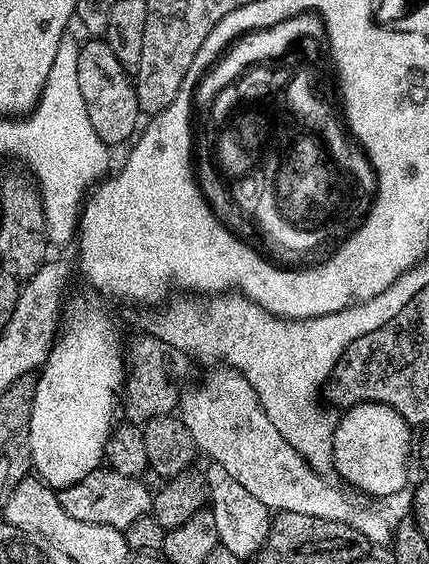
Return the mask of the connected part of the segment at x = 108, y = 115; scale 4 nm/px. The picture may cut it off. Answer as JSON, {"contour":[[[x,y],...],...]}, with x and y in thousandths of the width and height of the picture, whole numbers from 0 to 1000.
{"contour":[[[217,66],[186,83],[182,156],[191,163],[191,177],[200,177],[210,220],[219,220],[219,234],[228,234],[228,241],[247,257],[270,262],[277,252],[294,250],[298,243],[305,246],[319,236],[331,204],[310,140],[301,126],[291,124],[284,113],[275,113],[275,99],[256,92],[256,78],[245,74],[240,66]]]}

